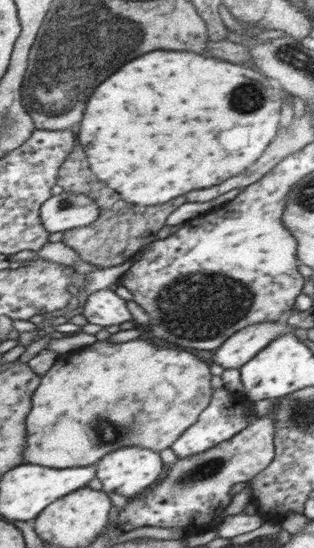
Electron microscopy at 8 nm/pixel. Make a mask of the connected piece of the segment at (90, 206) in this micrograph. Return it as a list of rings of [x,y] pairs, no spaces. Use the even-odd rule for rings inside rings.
[[[63,191],[44,201],[41,220],[52,233],[66,233],[68,230],[92,226],[102,217],[102,209],[89,195]]]

